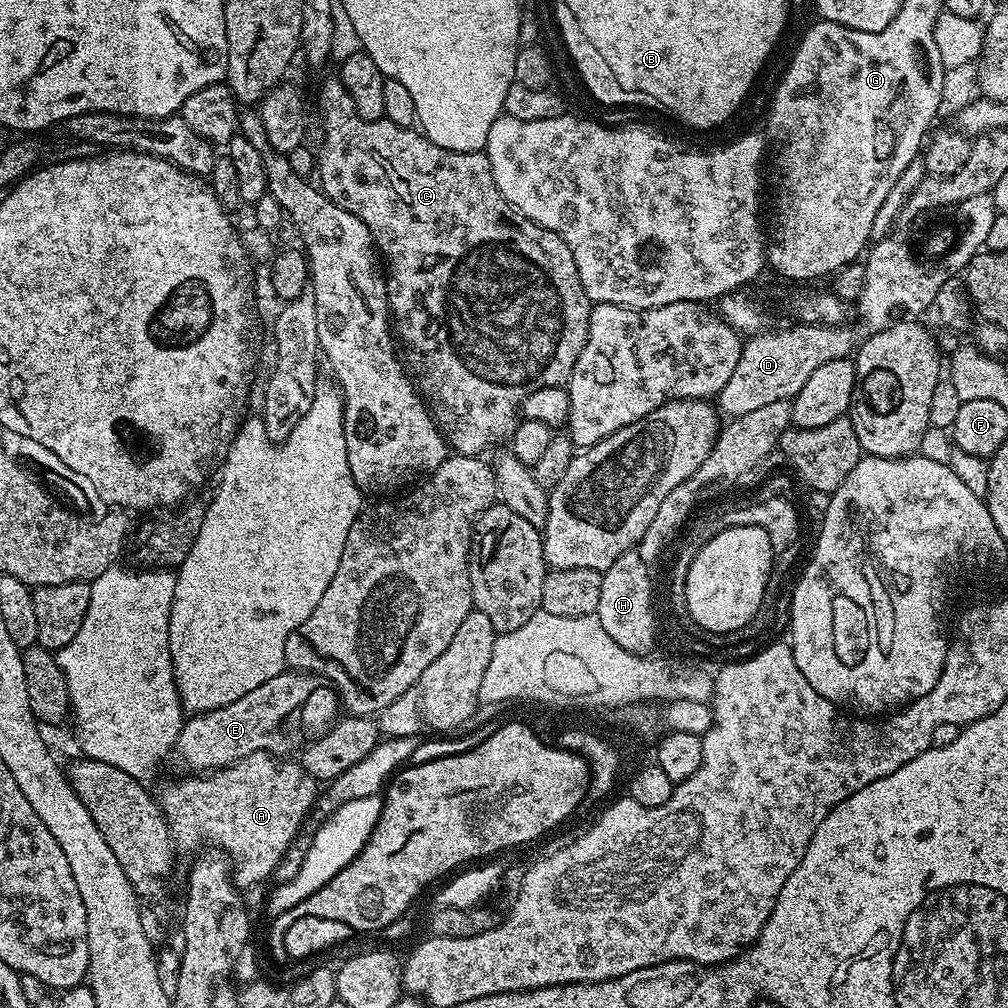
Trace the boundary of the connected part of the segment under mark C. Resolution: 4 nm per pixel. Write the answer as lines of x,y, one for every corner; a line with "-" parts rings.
332,78
332,80
328,80
328,81
326,81
326,82
325,82
325,84
324,84
324,85
322,85
322,86
321,86
321,88
320,88
320,93
318,93
318,94
317,94
317,96
316,96
316,104
317,104
317,106
318,106
318,107
320,107
320,128
321,128
321,132
320,132
320,153
318,153
318,154
317,154
317,156
316,156
316,168
317,168
317,170
318,170
318,171
320,171
320,180
319,180
319,179
318,179
318,187
319,187
319,189
320,189
320,191
321,191
321,192
323,192
323,194
324,194
324,196
325,196
325,197
326,197
326,198
330,198
330,199
331,199
331,200
333,200
333,201
334,201
334,203
336,203
336,204
337,204
337,205
338,205
338,206
342,206
342,210
350,210
350,214
354,214
354,215
355,215
355,216
357,216
357,217
358,217
358,218
362,218
362,222
366,222
366,226
367,226
367,227
368,227
368,229
369,229
369,230
370,230
370,234
371,234
371,235
372,235
372,242
373,242
373,245
375,245
375,247
376,247
376,248
377,248
377,249
378,249
378,252
379,252
379,255
380,255
380,256
381,256
381,257
383,257
383,256
382,256
382,255
384,255
384,256
385,256
385,258
386,258
386,259
388,259
388,272
387,272
387,268
386,268
386,283
387,283
387,285
388,285
388,311
389,311
389,313
390,313
390,316
391,316
391,319
392,319
392,320
393,320
393,321
394,321
394,332
395,332
395,335
396,335
396,336
397,336
397,337
398,337
398,340
399,340
399,343
400,343
400,344
401,344
401,345
402,345
402,348
403,348
403,344
402,344
402,343
404,343
404,348
405,348
405,350
406,350
406,351
408,351
408,352
409,352
409,354
410,354
410,355
412,355
412,356
413,356
413,358
414,358
414,359
416,359
416,360
417,360
417,364
416,364
416,368
417,368
417,372
416,372
416,376
415,376
415,375
414,375
414,383
415,383
415,385
416,385
416,387
417,387
417,389
418,389
418,391
419,391
419,393
420,393
420,395
421,395
421,397
422,397
422,399
423,399
423,401
424,401
424,403
425,403
425,404
427,404
427,405
429,405
429,406
430,406
430,411
431,411
431,413
432,413
432,419
433,419
433,420
435,420
435,422
436,422
436,426
437,426
437,428
439,428
439,429
440,429
440,432
441,432
441,433
442,433
442,434
443,434
443,435
444,435
444,440
445,440
445,442
446,442
446,443
447,443
447,444
448,444
448,446
449,446
449,449
451,449
451,451
452,451
452,452
453,452
453,453
456,453
456,454
459,454
459,455
461,455
461,456
480,456
480,455
481,455
481,454
484,454
484,451
486,451
486,450
487,450
487,448
488,448
488,447
490,447
490,446
491,446
491,444
496,444
496,443
498,443
498,442
499,442
499,440
500,440
500,439
502,439
502,438
503,438
503,436
504,436
504,439
505,439
505,437
507,437
507,436
508,436
508,435
509,435
509,433
511,433
511,431
512,431
512,429
513,429
513,428
515,428
515,427
516,427
516,425
517,425
517,423
518,423
518,413
519,413
519,410
520,410
520,404
521,404
521,403
522,403
522,402
523,402
523,400
525,400
525,398
526,398
526,397
528,397
528,396
529,396
529,395
530,395
530,394
534,394
534,390
542,390
542,389
543,389
543,388
554,388
554,387
557,387
557,386
560,386
560,385
563,385
563,384
564,384
564,383
565,383
565,381
567,381
567,379
568,379
568,376
569,376
569,374
570,374
570,373
571,373
571,372
572,372
572,371
573,371
573,370
574,370
574,362
578,362
578,354
582,354
582,346
584,346
584,345
585,345
585,344
586,344
586,334
587,334
587,333
588,333
588,316
589,316
589,314
591,314
591,313
592,313
592,306
593,306
593,303
592,303
592,301
591,301
591,300
589,300
589,298
588,298
588,295
587,295
587,294
586,294
586,290
582,290
582,282
581,282
581,281
580,281
580,279
579,279
579,278
578,278
578,266
574,266
574,254
570,254
570,246
566,246
566,242
562,242
562,238
561,238
561,237
560,237
560,236
559,236
559,235
558,235
558,234
554,234
554,233
553,233
553,232
551,232
551,231
550,231
550,230
546,230
546,229
545,229
545,228
543,228
543,227
542,227
542,226
538,226
538,225
537,225
537,224
536,224
536,223
534,223
534,221
532,221
532,220
531,220
531,219
530,219
530,218
526,218
526,217
525,217
525,216
524,216
524,215
522,215
522,213
521,213
521,212
519,212
519,211
518,211
518,209
516,209
516,208
515,208
515,207
514,207
514,206
510,206
510,202
506,202
506,198
502,198
502,194
501,194
501,193
500,193
500,191
499,191
499,190
498,190
498,186
497,186
497,185
496,185
496,183
495,183
495,182
494,182
494,174
493,174
493,173
492,173
492,167
491,167
491,166
490,166
490,162
489,162
489,161
488,161
488,158
487,158
487,155
485,155
485,153
484,153
484,152
483,152
483,151
479,151
479,152
455,152
455,151
454,151
454,150
450,150
450,149
449,149
449,148
447,148
447,147
445,147
445,145
443,145
443,144
435,144
435,143
434,143
434,141
433,141
433,140
431,140
431,139
430,139
430,138
429,138
429,137
427,137
427,136
425,136
425,135
423,135
423,134
421,134
421,133
420,133
420,132
419,132
419,131
417,131
417,129
416,129
416,128
403,128
403,127
402,127
402,126
394,126
394,122
390,122
390,121
389,121
389,120
385,120
385,119
383,119
383,118
381,118
381,119
378,119
378,120
364,120
364,119
362,119
362,117
361,117
361,116
359,116
359,114
357,114
357,112
356,112
356,107
355,107
355,106
354,106
354,102
353,102
353,101
352,101
352,99
351,99
351,98
350,98
350,94
349,94
349,93
348,93
348,92
347,92
347,90
346,90
346,89
344,89
344,87
343,87
343,86
342,86
342,82
341,82
341,81
340,81
340,80
339,80
339,78

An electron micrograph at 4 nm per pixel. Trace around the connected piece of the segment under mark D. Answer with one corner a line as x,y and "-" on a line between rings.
802,323
794,326
793,329
755,333
743,343
738,366
734,366
730,382
722,386
718,397
718,412
721,417
735,418
742,414
750,414
750,410
758,410
770,402
791,401
810,379
810,374
818,370
818,366
845,359
853,351
852,334
846,330
847,327

